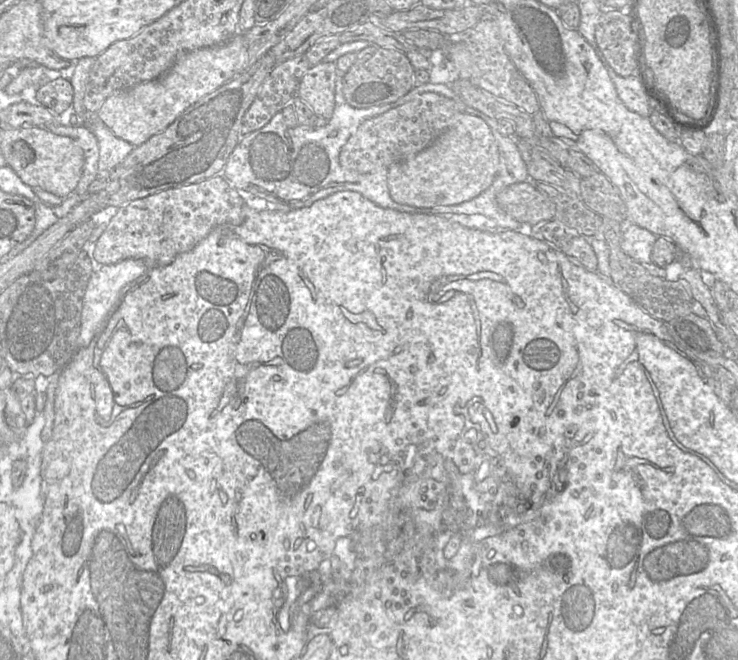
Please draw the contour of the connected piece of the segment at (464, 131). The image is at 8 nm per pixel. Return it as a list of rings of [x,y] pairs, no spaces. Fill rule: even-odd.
[[[458,113],[453,119],[453,124],[428,147],[412,158],[394,163],[388,168],[389,192],[395,202],[417,208],[460,204],[477,197],[491,186],[497,175],[499,163],[498,144],[488,124],[477,116]]]

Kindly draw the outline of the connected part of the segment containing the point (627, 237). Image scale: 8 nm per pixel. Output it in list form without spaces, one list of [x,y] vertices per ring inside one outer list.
[[[626,224],[622,229],[620,247],[652,275],[666,279],[666,270],[652,262],[651,255],[656,235],[635,224]]]

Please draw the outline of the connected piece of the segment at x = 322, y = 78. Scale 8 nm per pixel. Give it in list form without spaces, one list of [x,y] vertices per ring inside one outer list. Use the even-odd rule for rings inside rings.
[[[321,61],[311,66],[302,77],[297,97],[303,100],[317,117],[331,119],[335,107],[337,68],[334,62]]]

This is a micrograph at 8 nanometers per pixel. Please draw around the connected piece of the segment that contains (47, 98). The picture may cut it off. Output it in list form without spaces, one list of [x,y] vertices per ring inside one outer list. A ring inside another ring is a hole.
[[[57,78],[36,92],[38,104],[51,111],[55,116],[61,115],[73,101],[73,88],[69,81]]]

